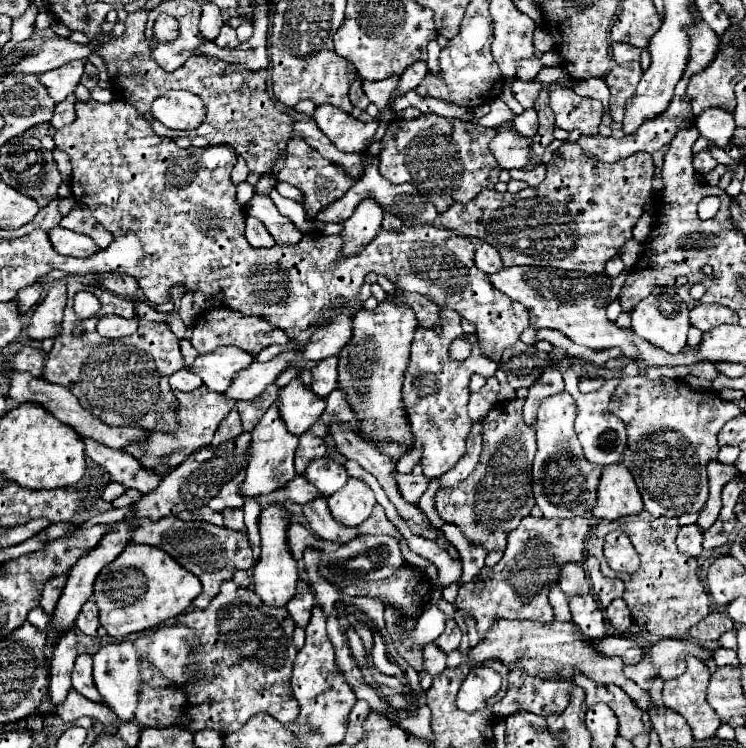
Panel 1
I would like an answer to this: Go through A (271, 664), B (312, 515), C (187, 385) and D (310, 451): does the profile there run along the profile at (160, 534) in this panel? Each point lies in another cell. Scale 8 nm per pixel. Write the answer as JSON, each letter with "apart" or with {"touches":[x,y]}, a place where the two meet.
{"A":{"touches":[213,597]},"B":"apart","C":"apart","D":"apart"}

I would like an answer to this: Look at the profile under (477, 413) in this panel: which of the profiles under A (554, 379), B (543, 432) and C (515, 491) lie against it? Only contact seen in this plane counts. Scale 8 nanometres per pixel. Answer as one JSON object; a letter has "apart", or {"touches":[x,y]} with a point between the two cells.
{"A":"apart","B":"apart","C":{"touches":[489,411]}}

